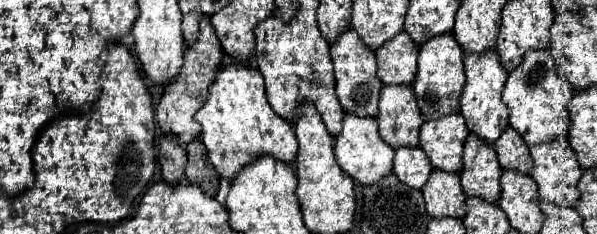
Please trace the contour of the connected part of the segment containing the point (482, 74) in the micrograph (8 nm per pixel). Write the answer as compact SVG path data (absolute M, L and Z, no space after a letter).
M487 49L483 53L465 53L465 87L461 93L461 115L465 117L467 127L477 133L481 139L487 139L487 143L493 143L501 131L507 127L507 107L501 99L501 91L507 79L507 69L501 63L501 57L495 49Z

